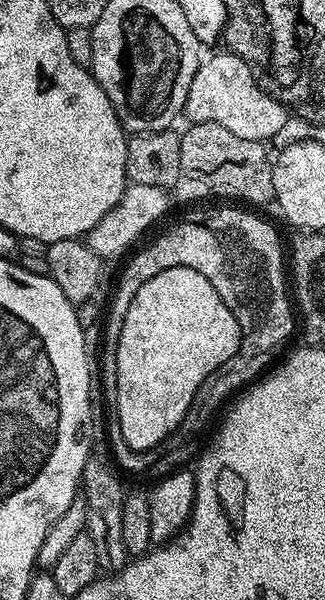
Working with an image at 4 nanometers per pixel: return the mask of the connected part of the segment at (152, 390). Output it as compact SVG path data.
M175 267L150 277L134 293L130 309L126 309L126 321L118 337L118 423L122 438L131 451L155 452L159 443L163 444L169 435L180 430L180 423L192 408L192 402L200 387L220 366L239 351L242 332L236 312L226 305L226 301L198 273L189 267Z

